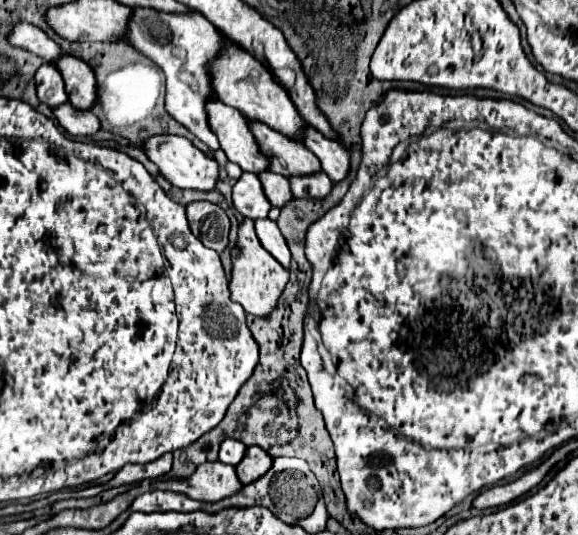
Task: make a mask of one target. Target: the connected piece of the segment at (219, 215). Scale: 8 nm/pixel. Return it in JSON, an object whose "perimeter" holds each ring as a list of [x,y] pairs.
{"perimeter":[[[189,202],[187,220],[195,238],[199,238],[207,248],[223,252],[229,244],[229,218],[227,214],[211,202]]]}

